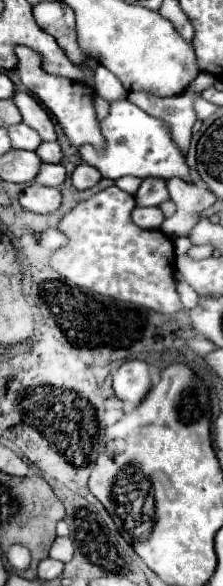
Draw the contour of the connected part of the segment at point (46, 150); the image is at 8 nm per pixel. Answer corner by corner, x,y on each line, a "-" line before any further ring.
43,143
43,145
37,149
37,155
39,155
45,163
61,163
61,159
63,159
63,153
61,153
59,143

